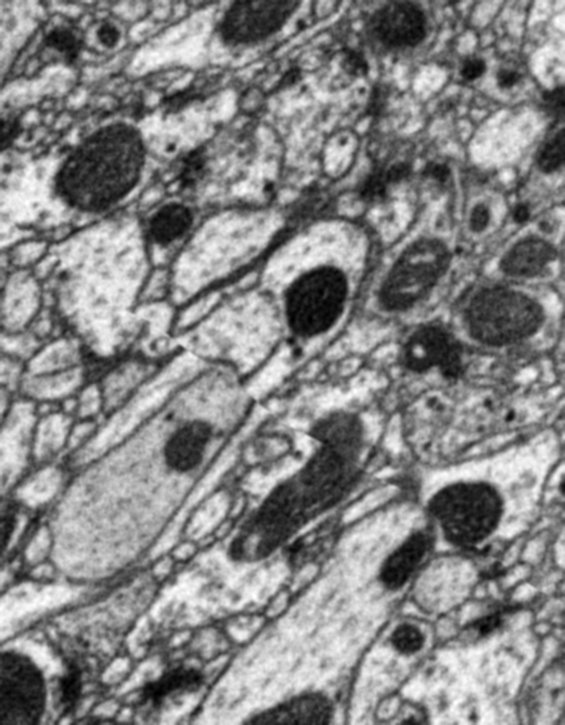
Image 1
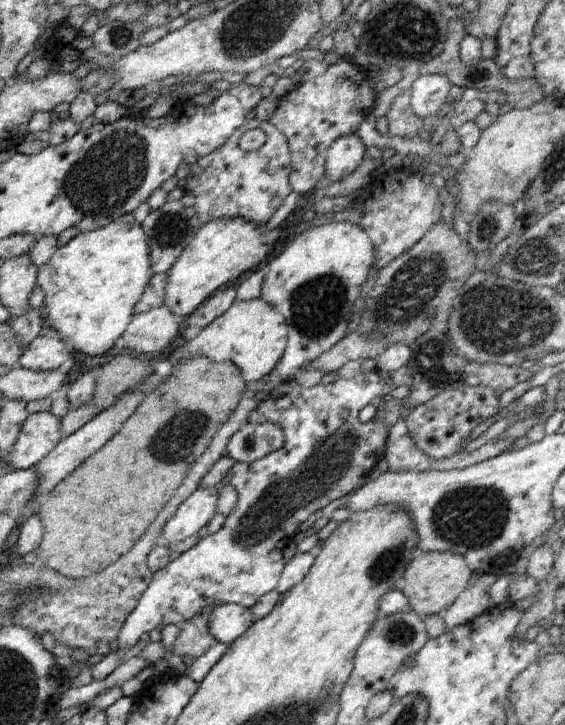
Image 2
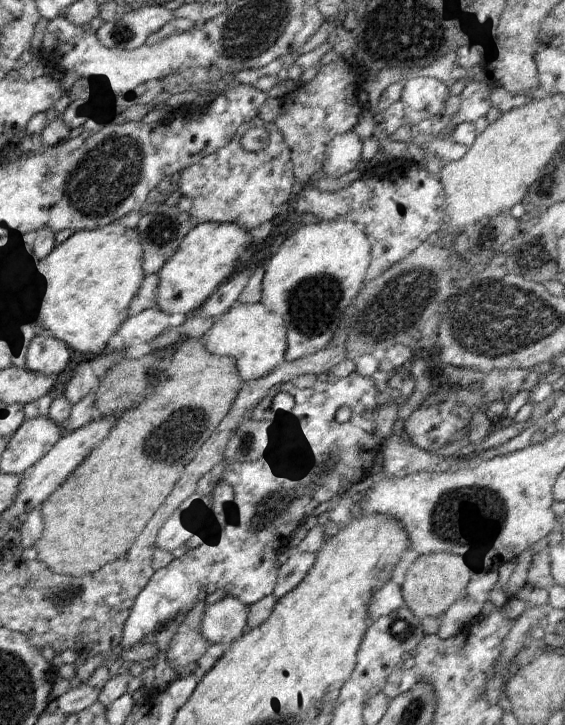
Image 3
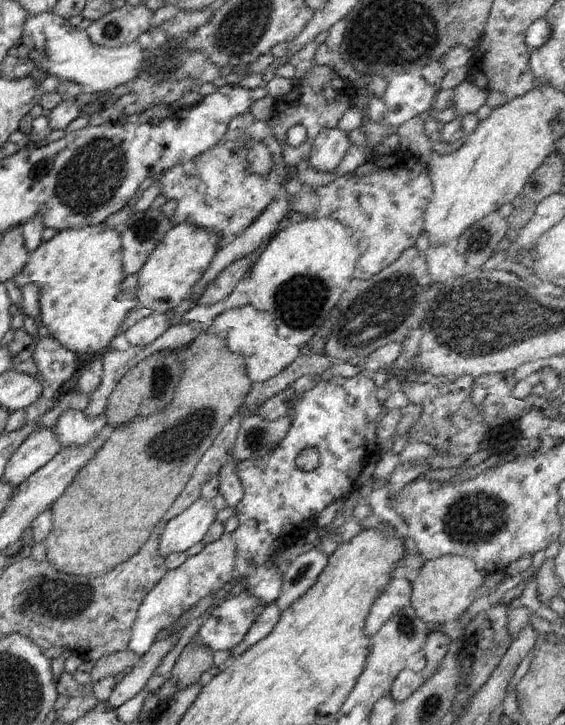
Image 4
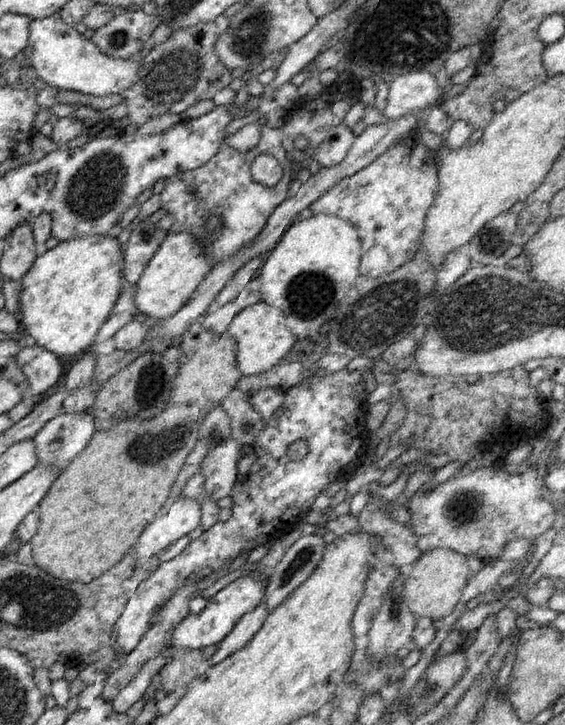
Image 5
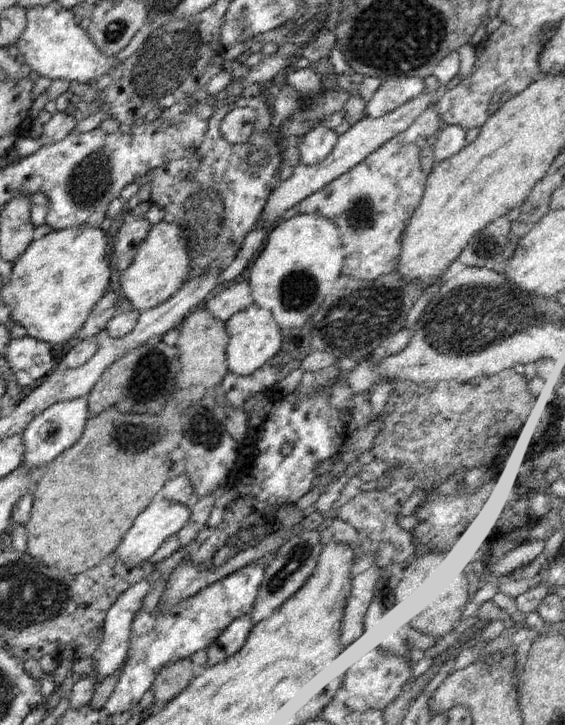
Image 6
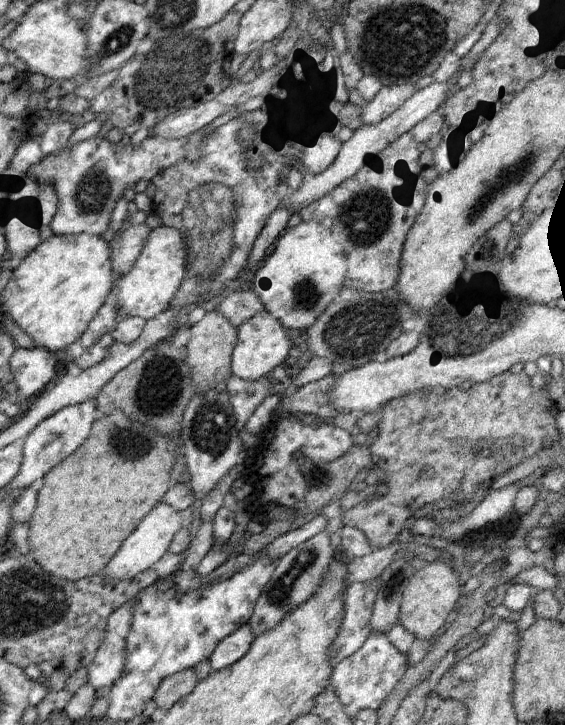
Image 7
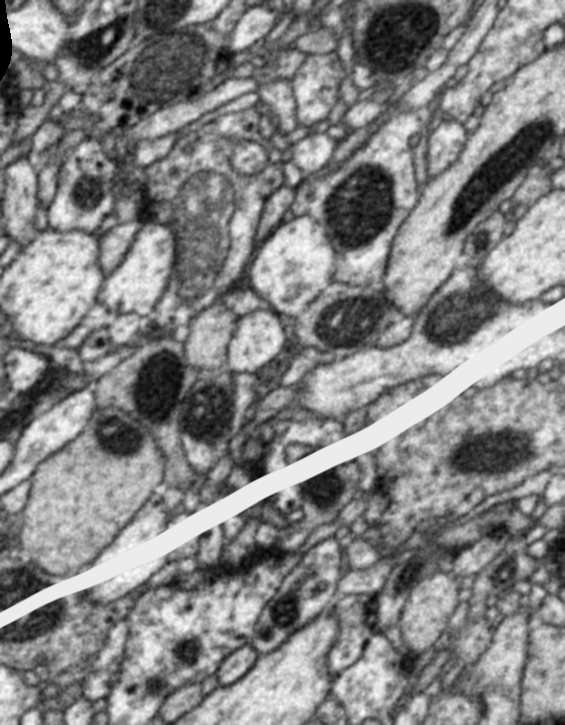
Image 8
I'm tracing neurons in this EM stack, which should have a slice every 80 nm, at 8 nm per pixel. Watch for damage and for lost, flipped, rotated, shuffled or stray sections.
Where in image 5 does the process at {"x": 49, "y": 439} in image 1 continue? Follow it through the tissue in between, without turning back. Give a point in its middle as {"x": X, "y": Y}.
{"x": 19, "y": 461}

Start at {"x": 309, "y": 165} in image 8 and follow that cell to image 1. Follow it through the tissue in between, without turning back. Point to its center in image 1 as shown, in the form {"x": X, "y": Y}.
{"x": 340, "y": 151}

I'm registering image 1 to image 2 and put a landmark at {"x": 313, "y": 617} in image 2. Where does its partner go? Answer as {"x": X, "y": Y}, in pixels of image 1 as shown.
{"x": 320, "y": 622}

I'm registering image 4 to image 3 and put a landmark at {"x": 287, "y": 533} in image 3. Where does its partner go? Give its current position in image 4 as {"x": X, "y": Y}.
{"x": 297, "y": 535}

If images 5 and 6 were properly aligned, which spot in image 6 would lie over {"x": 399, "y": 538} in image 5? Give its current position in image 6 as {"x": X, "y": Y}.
{"x": 390, "y": 539}

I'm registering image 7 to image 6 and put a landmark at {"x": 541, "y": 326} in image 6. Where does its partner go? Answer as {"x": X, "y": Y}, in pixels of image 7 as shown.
{"x": 543, "y": 328}

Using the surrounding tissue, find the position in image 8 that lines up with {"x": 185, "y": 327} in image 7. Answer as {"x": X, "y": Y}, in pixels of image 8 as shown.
{"x": 182, "y": 322}

